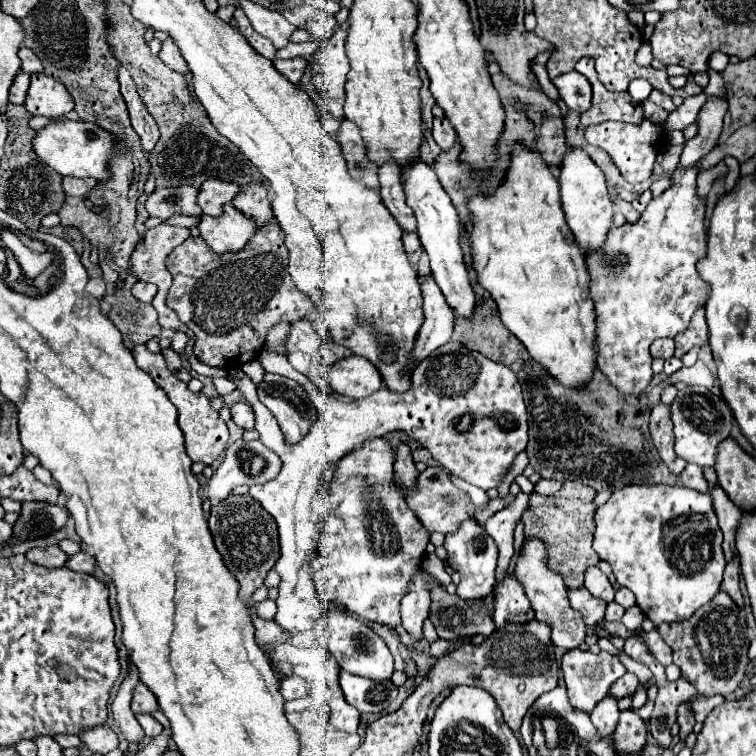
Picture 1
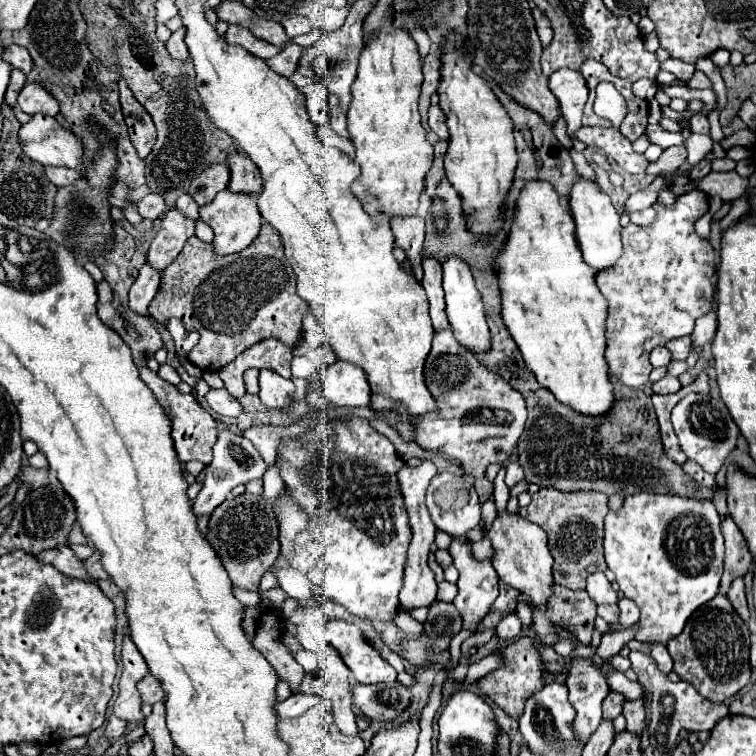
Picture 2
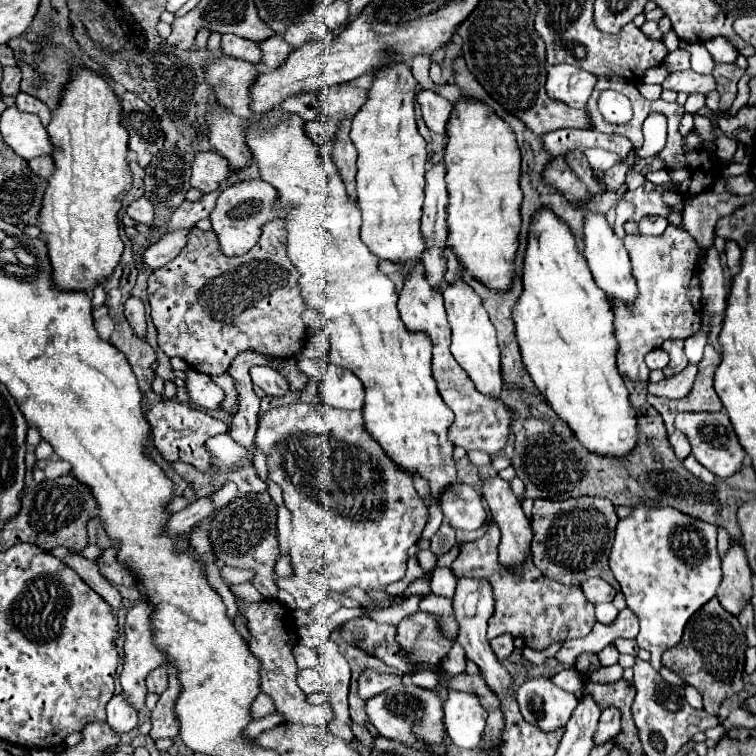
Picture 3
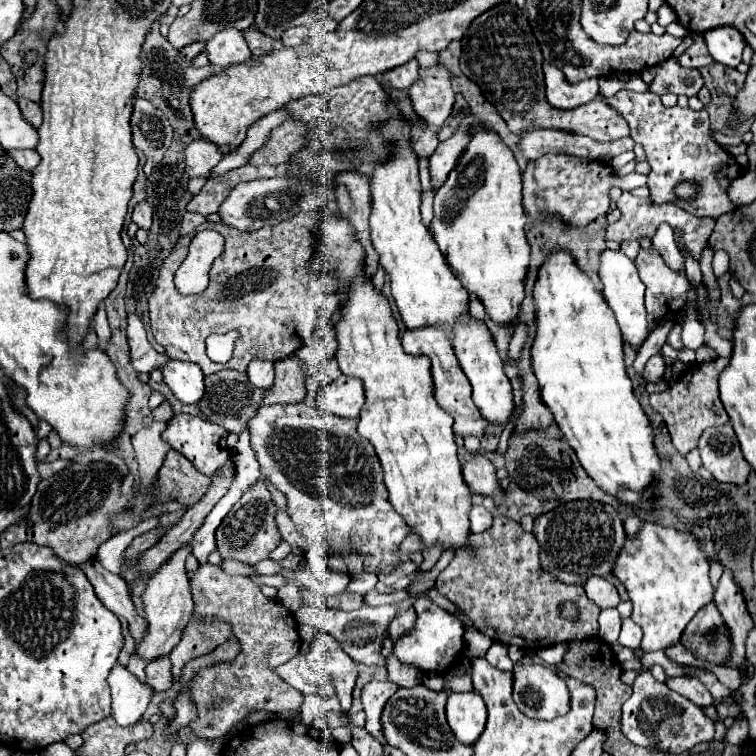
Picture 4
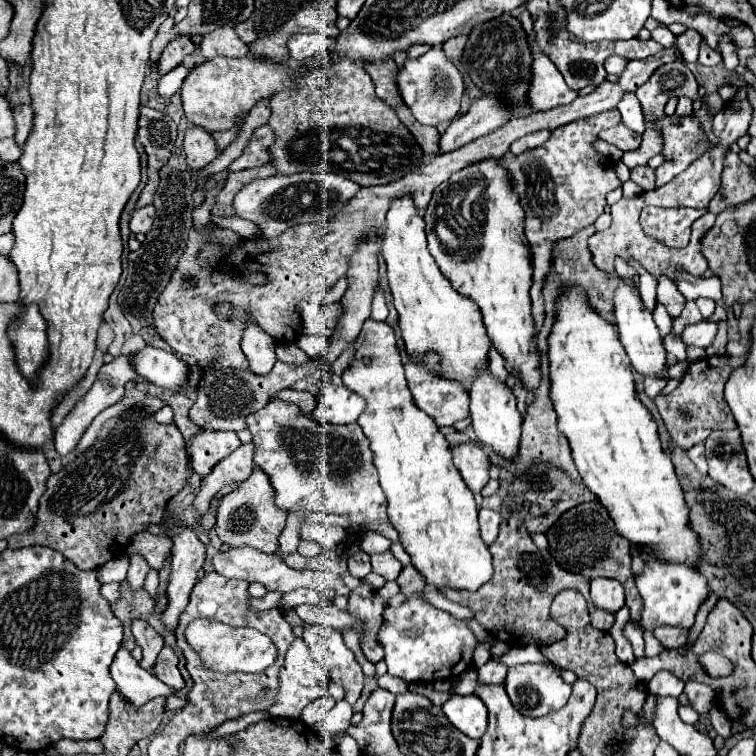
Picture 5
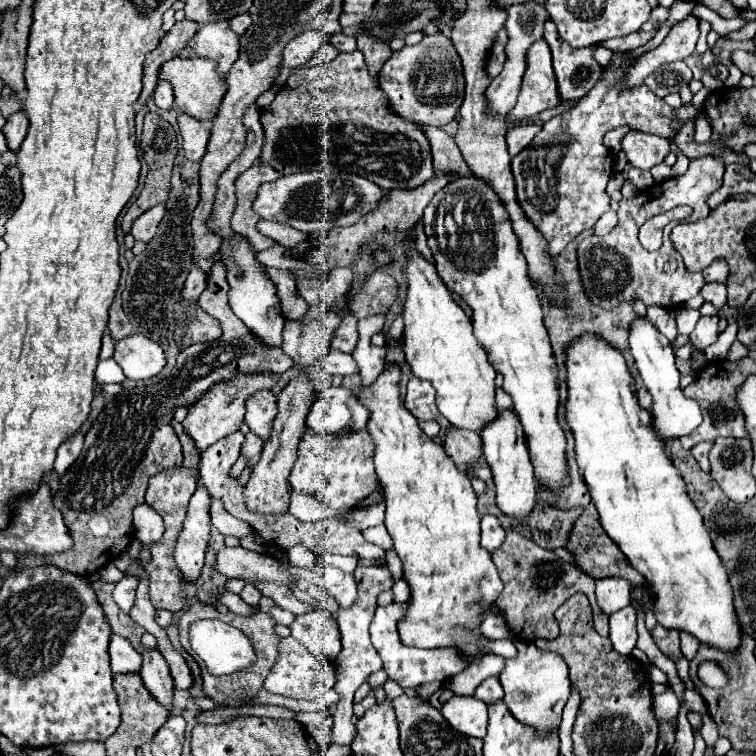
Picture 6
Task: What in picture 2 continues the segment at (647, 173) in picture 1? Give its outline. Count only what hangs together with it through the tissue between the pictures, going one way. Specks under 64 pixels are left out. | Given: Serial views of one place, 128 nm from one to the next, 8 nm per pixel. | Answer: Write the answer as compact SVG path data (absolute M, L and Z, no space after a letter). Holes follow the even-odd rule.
M618 126L610 128L580 128L576 132L576 138L582 140L588 146L596 146L600 152L616 160L616 164L626 170L628 174L642 174L648 168L646 156L632 150L632 142L620 132Z

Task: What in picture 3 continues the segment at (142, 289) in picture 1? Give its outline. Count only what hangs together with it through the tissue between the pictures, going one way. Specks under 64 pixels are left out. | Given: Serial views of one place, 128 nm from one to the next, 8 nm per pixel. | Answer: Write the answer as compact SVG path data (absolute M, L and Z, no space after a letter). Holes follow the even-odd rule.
M188 230L176 232L176 234L170 234L168 238L158 240L156 244L152 244L152 246L144 252L144 262L146 262L146 266L154 272L154 270L162 268L164 264L168 264L168 262L180 252L180 248L184 248L184 244L186 244L186 234L188 234ZM132 296L126 300L124 304L124 316L130 322L130 326L134 328L134 332L138 336L146 336L146 318L144 318L144 300L138 296Z

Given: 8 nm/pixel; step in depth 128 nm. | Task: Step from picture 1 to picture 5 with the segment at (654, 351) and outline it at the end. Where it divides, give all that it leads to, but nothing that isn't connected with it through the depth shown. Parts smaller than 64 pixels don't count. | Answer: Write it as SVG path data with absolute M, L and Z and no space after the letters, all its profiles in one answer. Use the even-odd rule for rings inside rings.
M648 376L648 378L644 378L644 392L646 392L650 398L654 398L656 394L660 394L660 390L666 386L666 382L668 382L666 376L664 376L664 380L656 380L656 376L654 376L654 378Z

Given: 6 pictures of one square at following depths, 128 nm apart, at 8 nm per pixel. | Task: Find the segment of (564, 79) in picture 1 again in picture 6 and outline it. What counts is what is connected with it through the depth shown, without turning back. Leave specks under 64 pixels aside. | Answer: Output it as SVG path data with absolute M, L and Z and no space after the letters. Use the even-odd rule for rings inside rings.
M536 40L526 56L526 80L520 88L518 102L508 114L508 120L526 120L538 116L548 108L560 104L556 92L556 76L552 72L552 58L546 40Z

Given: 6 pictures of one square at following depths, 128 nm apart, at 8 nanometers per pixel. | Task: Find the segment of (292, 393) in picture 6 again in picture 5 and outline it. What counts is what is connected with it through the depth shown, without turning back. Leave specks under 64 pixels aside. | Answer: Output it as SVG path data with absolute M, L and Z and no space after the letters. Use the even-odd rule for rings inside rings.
M280 390L278 398L298 404L304 414L312 414L312 408L316 404L316 398L310 392L300 392L300 390ZM254 468L250 478L244 480L236 490L232 490L222 500L218 510L216 532L218 538L230 548L250 546L264 554L272 554L278 548L278 536L282 534L284 526L286 526L286 512L274 504L274 488L268 476L260 468Z

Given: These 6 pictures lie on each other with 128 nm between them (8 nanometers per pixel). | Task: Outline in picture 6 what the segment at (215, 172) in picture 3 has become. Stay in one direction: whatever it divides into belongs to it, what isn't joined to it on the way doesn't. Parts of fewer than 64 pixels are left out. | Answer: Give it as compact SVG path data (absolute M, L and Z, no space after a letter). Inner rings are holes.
M186 114L178 116L178 126L180 126L180 134L184 138L182 148L186 152L186 158L192 162L200 162L204 158L208 138L210 138L208 126Z

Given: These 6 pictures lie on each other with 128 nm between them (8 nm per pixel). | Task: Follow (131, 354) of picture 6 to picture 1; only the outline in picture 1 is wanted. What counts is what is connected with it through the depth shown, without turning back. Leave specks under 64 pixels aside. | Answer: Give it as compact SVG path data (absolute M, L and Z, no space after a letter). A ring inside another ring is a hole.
M238 402L238 404L234 404L230 408L230 412L232 412L232 418L234 418L234 422L236 422L238 428L242 428L242 430L254 430L256 422L254 422L254 410L252 410L250 404Z

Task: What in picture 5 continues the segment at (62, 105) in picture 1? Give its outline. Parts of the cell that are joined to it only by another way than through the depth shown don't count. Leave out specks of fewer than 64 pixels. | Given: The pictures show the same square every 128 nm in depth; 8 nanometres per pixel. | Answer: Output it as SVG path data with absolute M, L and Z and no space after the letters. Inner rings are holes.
M20 104L14 108L14 118L16 118L16 142L24 144L32 126L34 126L34 112L28 104Z

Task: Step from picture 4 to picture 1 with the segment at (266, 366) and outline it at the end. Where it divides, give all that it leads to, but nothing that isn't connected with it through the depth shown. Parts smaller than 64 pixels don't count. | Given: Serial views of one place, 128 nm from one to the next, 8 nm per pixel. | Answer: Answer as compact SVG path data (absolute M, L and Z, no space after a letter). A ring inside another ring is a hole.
M264 374L264 380L258 384L258 398L278 420L288 444L300 442L312 422L318 420L318 410L308 400L306 390L290 378Z

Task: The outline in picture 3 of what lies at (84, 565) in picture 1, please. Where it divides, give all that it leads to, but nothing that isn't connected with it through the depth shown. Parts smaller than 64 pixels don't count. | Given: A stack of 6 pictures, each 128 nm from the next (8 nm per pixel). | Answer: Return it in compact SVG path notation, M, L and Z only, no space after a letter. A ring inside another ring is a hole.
M104 546L104 552L102 552L101 556L96 560L98 568L100 568L100 574L102 574L108 582L112 582L112 584L134 586L132 574L130 574L126 568L118 566L116 560L114 560L114 558L117 557L118 551L119 549L116 547L108 548L108 546Z

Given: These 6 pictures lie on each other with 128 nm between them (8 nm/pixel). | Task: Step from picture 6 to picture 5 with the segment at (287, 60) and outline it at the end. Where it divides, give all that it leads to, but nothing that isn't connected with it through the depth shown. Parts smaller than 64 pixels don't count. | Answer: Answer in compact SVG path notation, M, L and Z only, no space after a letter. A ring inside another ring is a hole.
M292 34L288 40L288 50L290 50L290 58L296 62L304 62L306 58L312 58L316 54L326 52L328 48L332 48L334 38L328 36L320 36L320 34Z

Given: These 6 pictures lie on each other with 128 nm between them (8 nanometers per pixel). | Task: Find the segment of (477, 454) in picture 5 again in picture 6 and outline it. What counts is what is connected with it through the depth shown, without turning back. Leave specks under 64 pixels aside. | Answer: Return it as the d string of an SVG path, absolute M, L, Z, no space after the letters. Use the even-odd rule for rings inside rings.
M450 428L446 432L444 450L460 470L468 472L478 464L478 458L482 456L482 440L472 430Z

